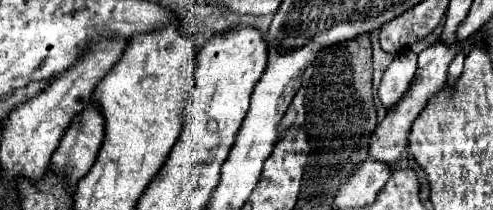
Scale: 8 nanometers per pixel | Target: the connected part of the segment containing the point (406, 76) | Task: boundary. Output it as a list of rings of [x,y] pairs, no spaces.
[[[404,50],[392,60],[378,88],[378,98],[386,110],[390,110],[398,102],[398,98],[406,92],[410,80],[414,78],[414,72],[416,72],[416,54],[412,50]]]

